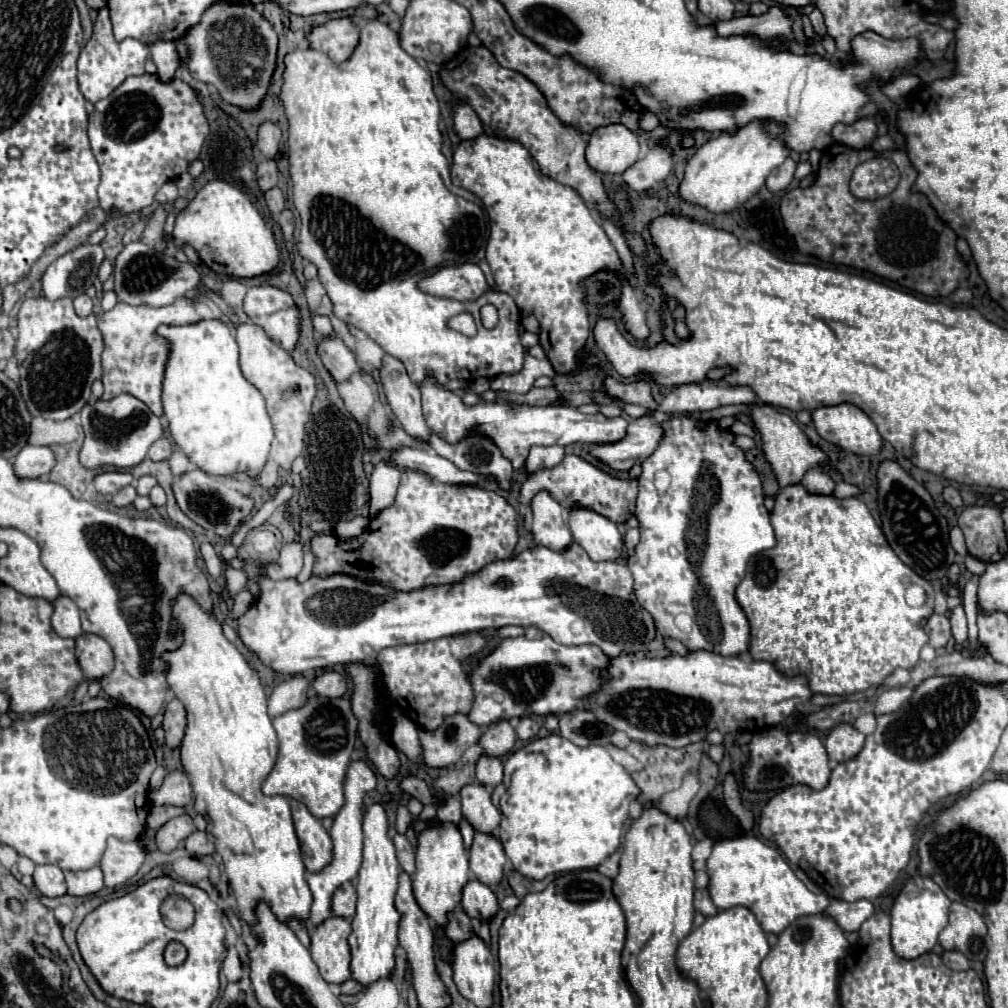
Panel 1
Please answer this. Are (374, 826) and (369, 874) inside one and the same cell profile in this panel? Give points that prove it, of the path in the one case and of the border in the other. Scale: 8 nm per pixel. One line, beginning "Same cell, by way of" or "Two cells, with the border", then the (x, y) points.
Same cell, by way of (382, 869)

